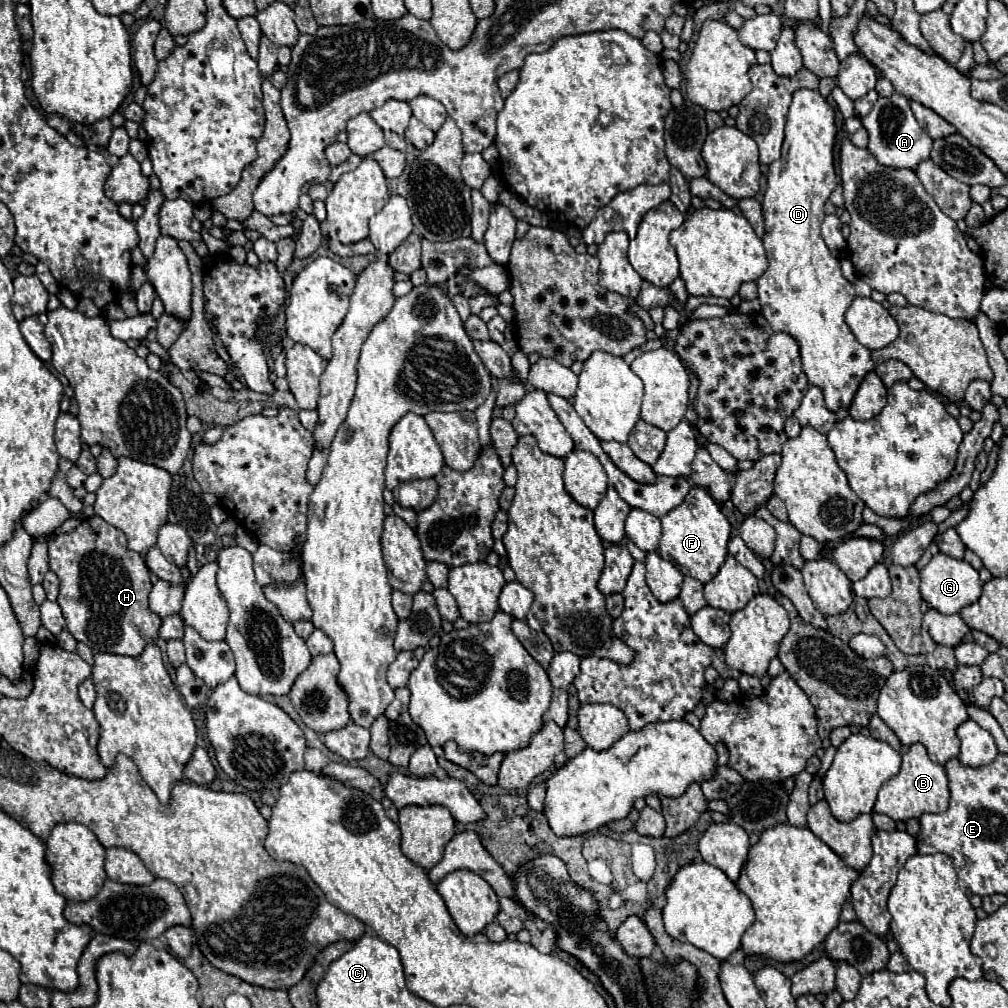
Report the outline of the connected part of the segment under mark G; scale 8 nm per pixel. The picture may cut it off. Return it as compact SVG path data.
M942 552L932 556L932 560L924 566L924 570L920 574L922 574L920 594L940 614L956 614L964 606L970 606L970 604L978 602L978 598L982 594L982 584L980 584L978 572L968 562L950 558L946 554L942 554Z

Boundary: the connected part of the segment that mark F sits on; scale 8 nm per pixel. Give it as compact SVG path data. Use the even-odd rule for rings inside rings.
M694 486L680 506L662 516L662 538L658 554L664 560L674 562L684 576L692 576L706 584L716 576L718 568L726 560L728 540L730 540L730 522L720 512L718 504L708 494L708 490Z

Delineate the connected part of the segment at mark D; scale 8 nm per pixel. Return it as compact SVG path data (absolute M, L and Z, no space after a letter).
M808 88L796 90L786 120L782 158L770 164L768 188L762 200L762 212L766 218L766 234L762 242L770 266L756 280L758 300L764 318L768 320L774 332L786 332L798 342L802 356L802 370L808 376L808 382L824 392L824 402L830 412L836 412L840 408L848 410L864 376L872 372L876 366L870 358L870 350L854 338L854 334L844 322L844 312L856 298L856 292L854 286L842 276L840 260L830 254L828 246L820 236L820 224L826 216L824 202L830 198L832 190L838 184L834 170L834 142L836 142L834 108L818 90L808 90Z

